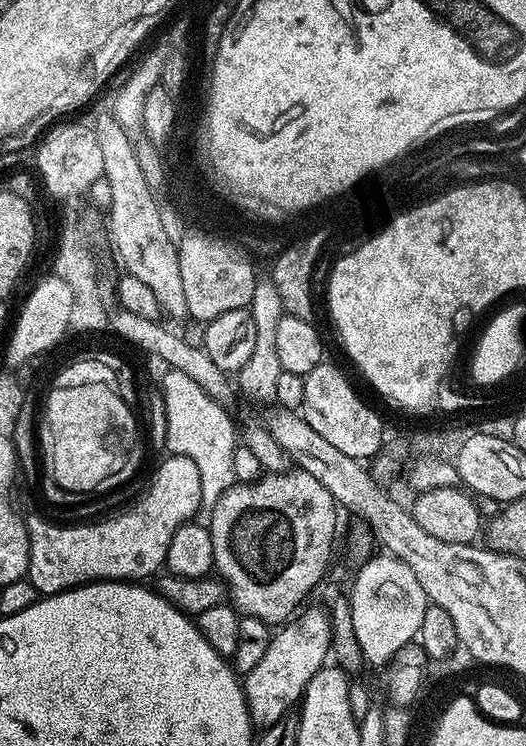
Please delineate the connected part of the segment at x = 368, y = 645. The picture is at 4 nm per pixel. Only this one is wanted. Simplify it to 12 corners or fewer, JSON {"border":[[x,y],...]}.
{"border":[[408,563],[361,566],[348,597],[365,663],[415,641],[430,601]]}

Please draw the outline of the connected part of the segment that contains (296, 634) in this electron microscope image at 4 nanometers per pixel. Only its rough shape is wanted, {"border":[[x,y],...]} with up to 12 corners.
{"border":[[307,608],[243,677],[248,712],[268,728],[325,667],[331,619]]}

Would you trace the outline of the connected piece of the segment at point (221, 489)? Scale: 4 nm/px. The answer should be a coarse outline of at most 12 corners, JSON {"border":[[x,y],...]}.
{"border":[[168,370],[164,444],[190,458],[201,505],[237,483],[238,424],[189,375]]}

